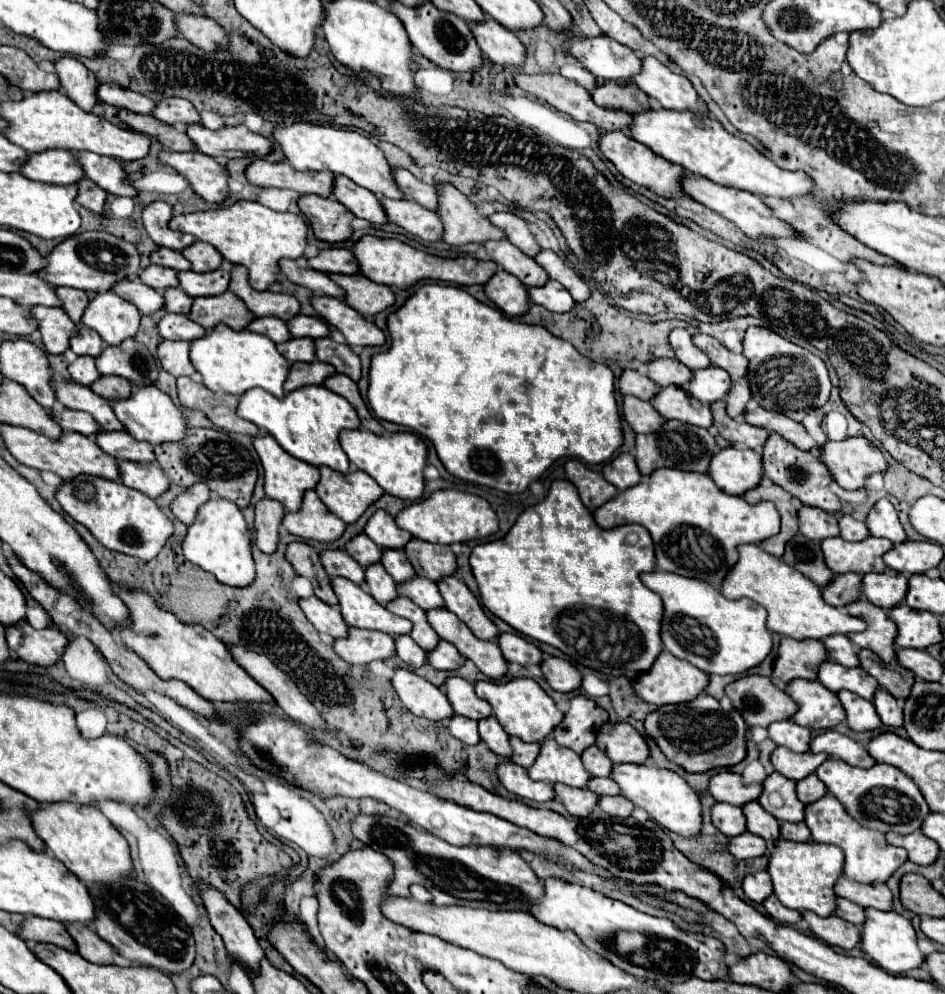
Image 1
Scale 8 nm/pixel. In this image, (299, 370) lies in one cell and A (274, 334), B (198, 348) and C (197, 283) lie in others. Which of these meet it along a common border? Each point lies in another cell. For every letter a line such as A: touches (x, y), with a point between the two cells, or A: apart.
A: apart
B: touches (286, 379)
C: apart

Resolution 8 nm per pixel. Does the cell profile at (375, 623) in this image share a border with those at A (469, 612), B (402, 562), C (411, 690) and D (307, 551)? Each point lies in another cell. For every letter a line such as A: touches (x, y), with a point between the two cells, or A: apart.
A: apart
B: apart
C: apart
D: touches (334, 592)

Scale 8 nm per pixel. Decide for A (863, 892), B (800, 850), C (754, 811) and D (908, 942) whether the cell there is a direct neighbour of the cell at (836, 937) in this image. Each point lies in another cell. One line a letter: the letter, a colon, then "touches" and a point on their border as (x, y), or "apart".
A: apart
B: touches (817, 913)
C: apart
D: touches (860, 935)

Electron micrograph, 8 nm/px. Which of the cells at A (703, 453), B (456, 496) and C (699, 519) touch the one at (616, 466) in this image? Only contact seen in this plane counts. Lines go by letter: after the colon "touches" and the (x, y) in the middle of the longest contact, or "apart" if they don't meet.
A: touches (637, 465)
B: apart
C: touches (632, 485)

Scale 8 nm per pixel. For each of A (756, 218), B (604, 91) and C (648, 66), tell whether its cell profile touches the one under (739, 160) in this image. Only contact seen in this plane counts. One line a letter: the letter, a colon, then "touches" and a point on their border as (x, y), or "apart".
A: touches (723, 185)
B: touches (641, 110)
C: touches (683, 109)

